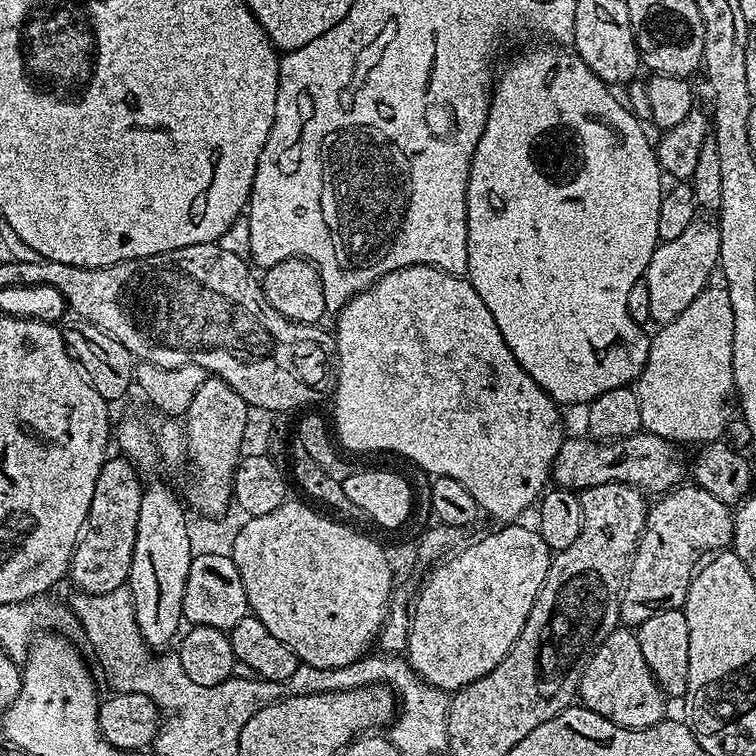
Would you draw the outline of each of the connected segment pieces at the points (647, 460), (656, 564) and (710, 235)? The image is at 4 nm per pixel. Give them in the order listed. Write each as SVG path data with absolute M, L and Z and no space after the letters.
M641 430L620 440L601 442L593 438L585 439L568 438L560 445L560 452L552 463L551 474L551 479L556 480L559 487L583 490L603 484L631 484L645 494L664 494L675 489L683 481L680 479L686 476L686 460L684 464L684 456L680 453L683 451L674 446L673 441L658 434Z
M684 487L661 495L657 499L660 501L649 507L640 540L626 568L626 583L620 597L620 618L625 625L639 626L653 612L683 609L692 577L701 561L732 544L733 509L718 502L718 498L706 490Z
M697 218L678 234L678 238L670 238L657 243L654 254L648 263L648 270L644 274L644 281L650 290L650 314L657 325L668 324L698 294L709 287L712 271L717 271L720 263L720 225L715 219L703 220Z

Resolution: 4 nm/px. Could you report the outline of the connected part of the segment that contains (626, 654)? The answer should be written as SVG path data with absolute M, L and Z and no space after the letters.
M618 626L606 642L598 646L584 668L578 700L583 707L594 710L594 714L602 714L602 718L614 722L619 728L649 728L665 719L665 694L650 666L646 666L646 658L642 658L642 646L638 646L635 631Z

